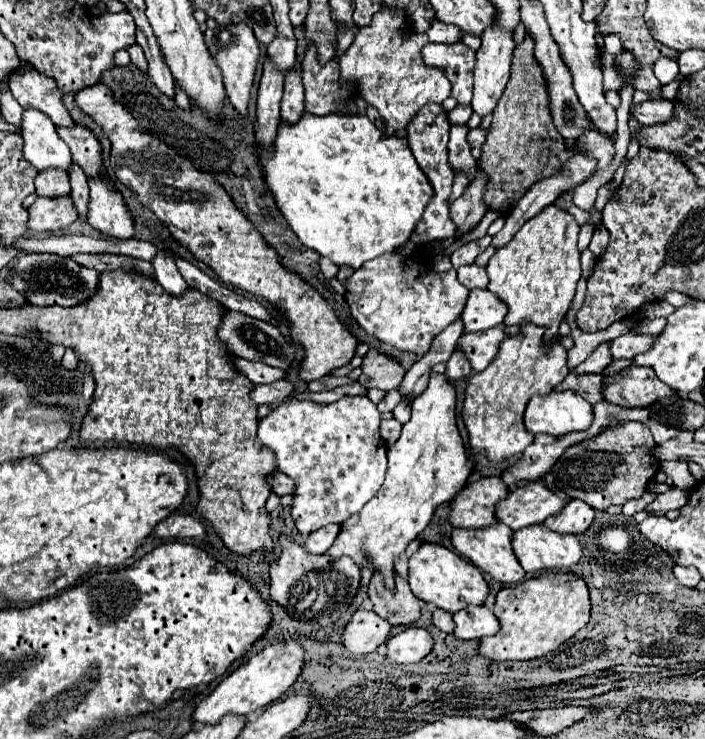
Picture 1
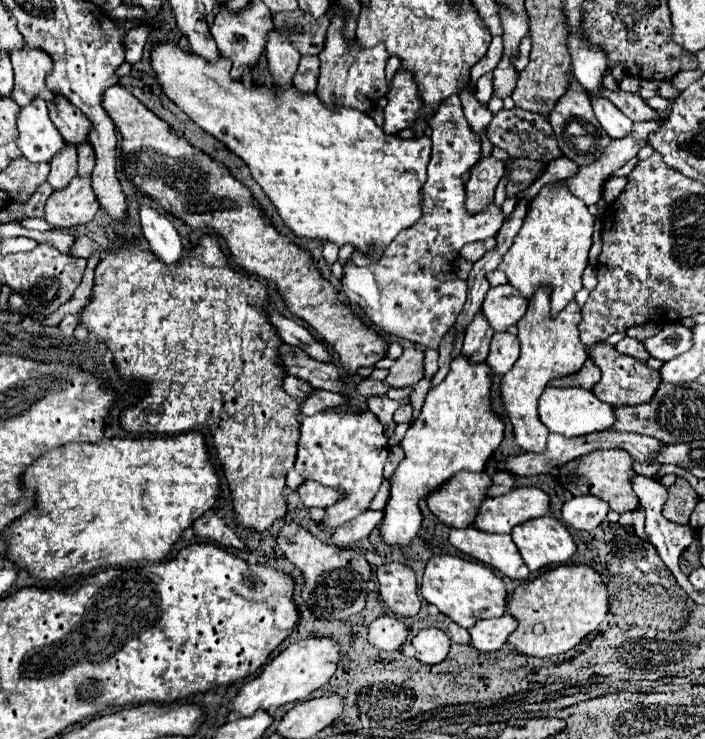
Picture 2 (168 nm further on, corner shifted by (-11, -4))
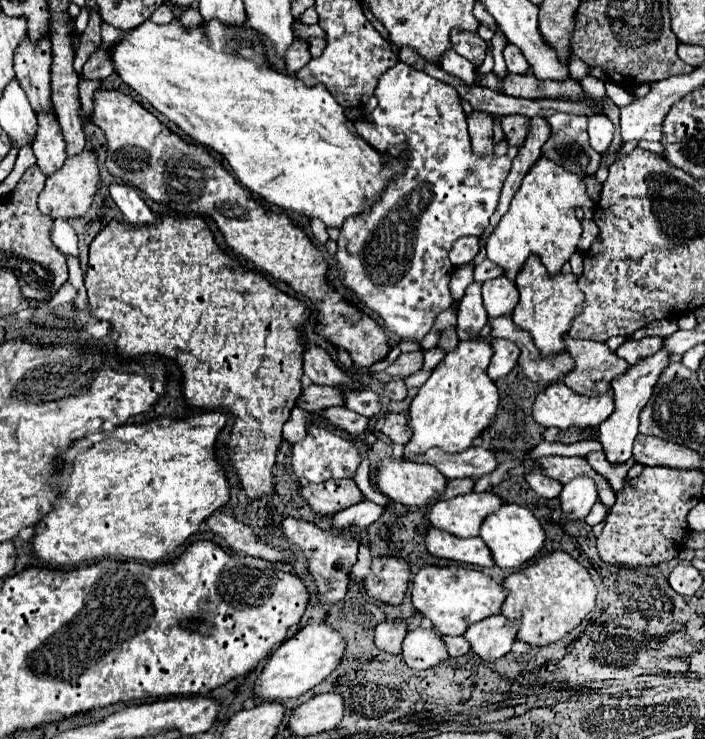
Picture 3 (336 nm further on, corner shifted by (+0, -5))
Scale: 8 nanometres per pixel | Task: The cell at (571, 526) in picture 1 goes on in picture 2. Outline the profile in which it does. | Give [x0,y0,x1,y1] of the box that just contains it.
[562,495,610,531]

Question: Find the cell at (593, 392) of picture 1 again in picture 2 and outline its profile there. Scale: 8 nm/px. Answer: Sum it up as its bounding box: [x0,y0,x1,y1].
[548,359,600,389]

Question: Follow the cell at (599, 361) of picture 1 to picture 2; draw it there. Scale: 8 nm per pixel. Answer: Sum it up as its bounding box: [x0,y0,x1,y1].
[616,337,650,361]

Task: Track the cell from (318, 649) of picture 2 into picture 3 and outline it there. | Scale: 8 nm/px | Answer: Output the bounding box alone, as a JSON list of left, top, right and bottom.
[253,624,345,702]

